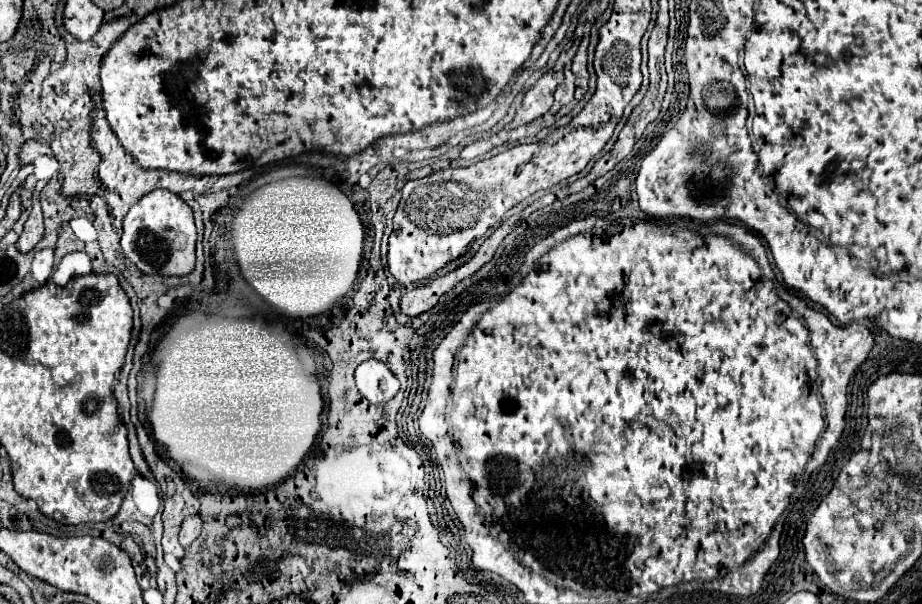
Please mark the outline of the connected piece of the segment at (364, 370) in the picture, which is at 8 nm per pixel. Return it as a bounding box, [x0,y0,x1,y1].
[356,359,400,405]

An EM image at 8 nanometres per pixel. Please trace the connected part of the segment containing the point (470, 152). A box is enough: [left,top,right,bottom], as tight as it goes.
[460,139,492,159]

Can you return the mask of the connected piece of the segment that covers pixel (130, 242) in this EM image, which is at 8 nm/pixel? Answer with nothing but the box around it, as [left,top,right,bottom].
[120,189,196,275]

